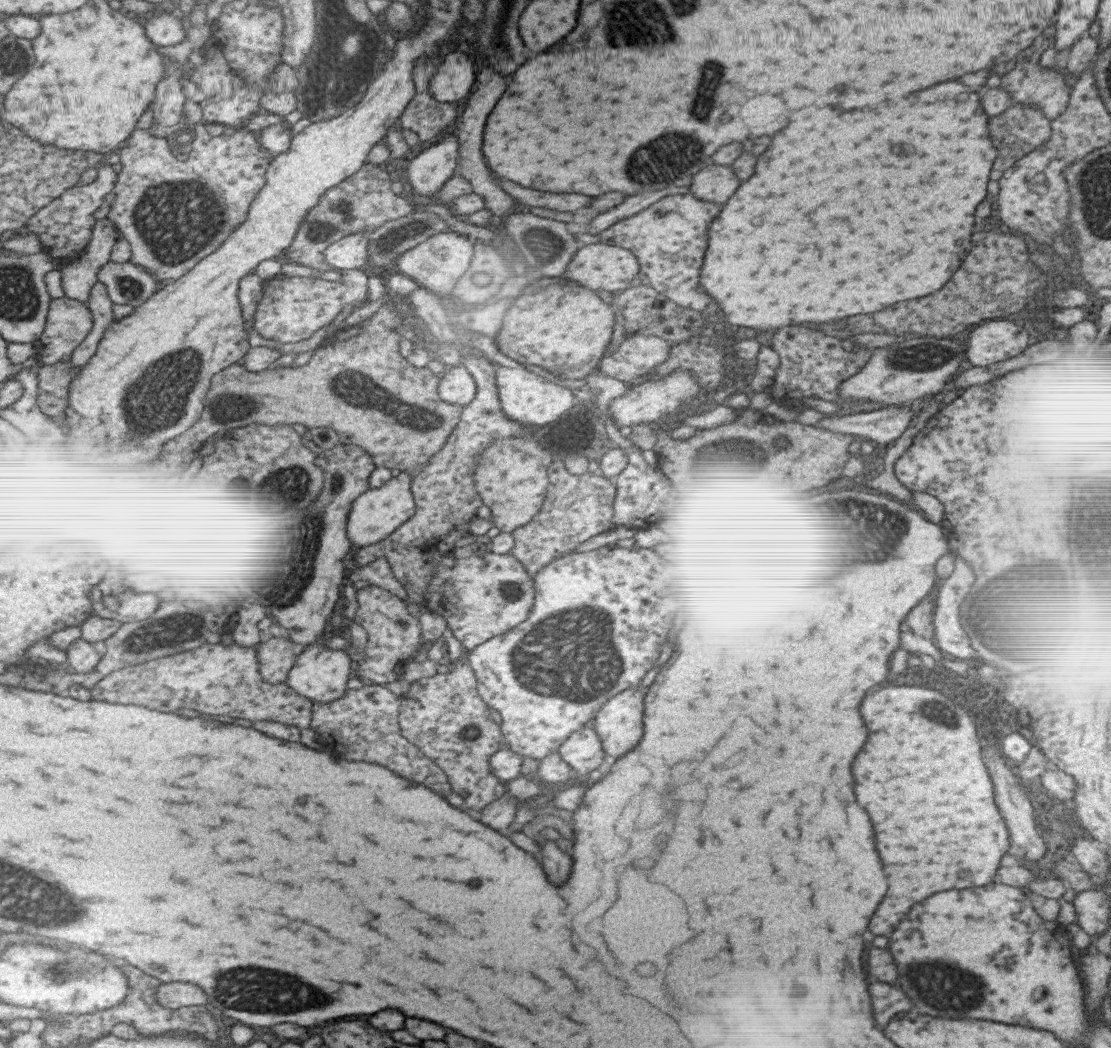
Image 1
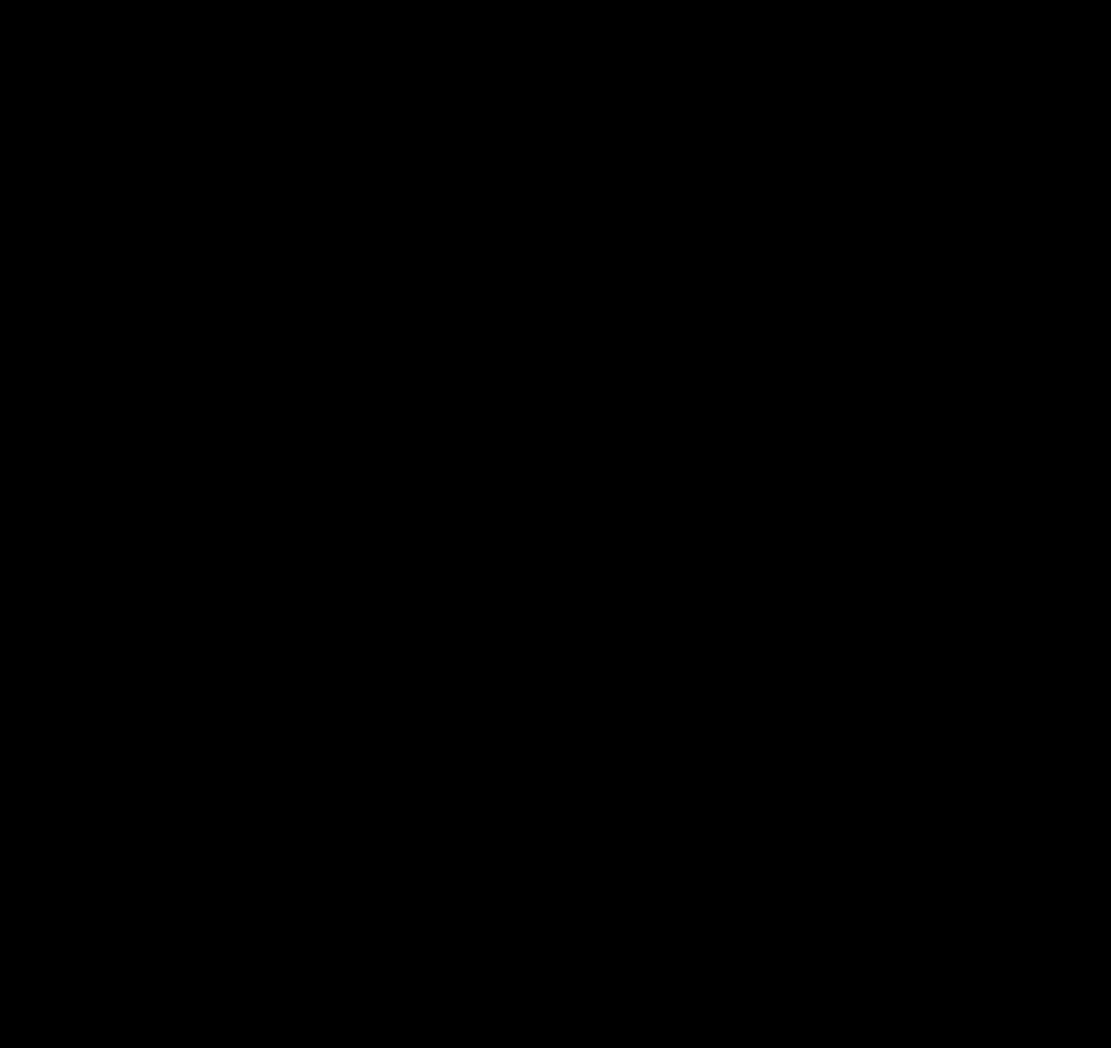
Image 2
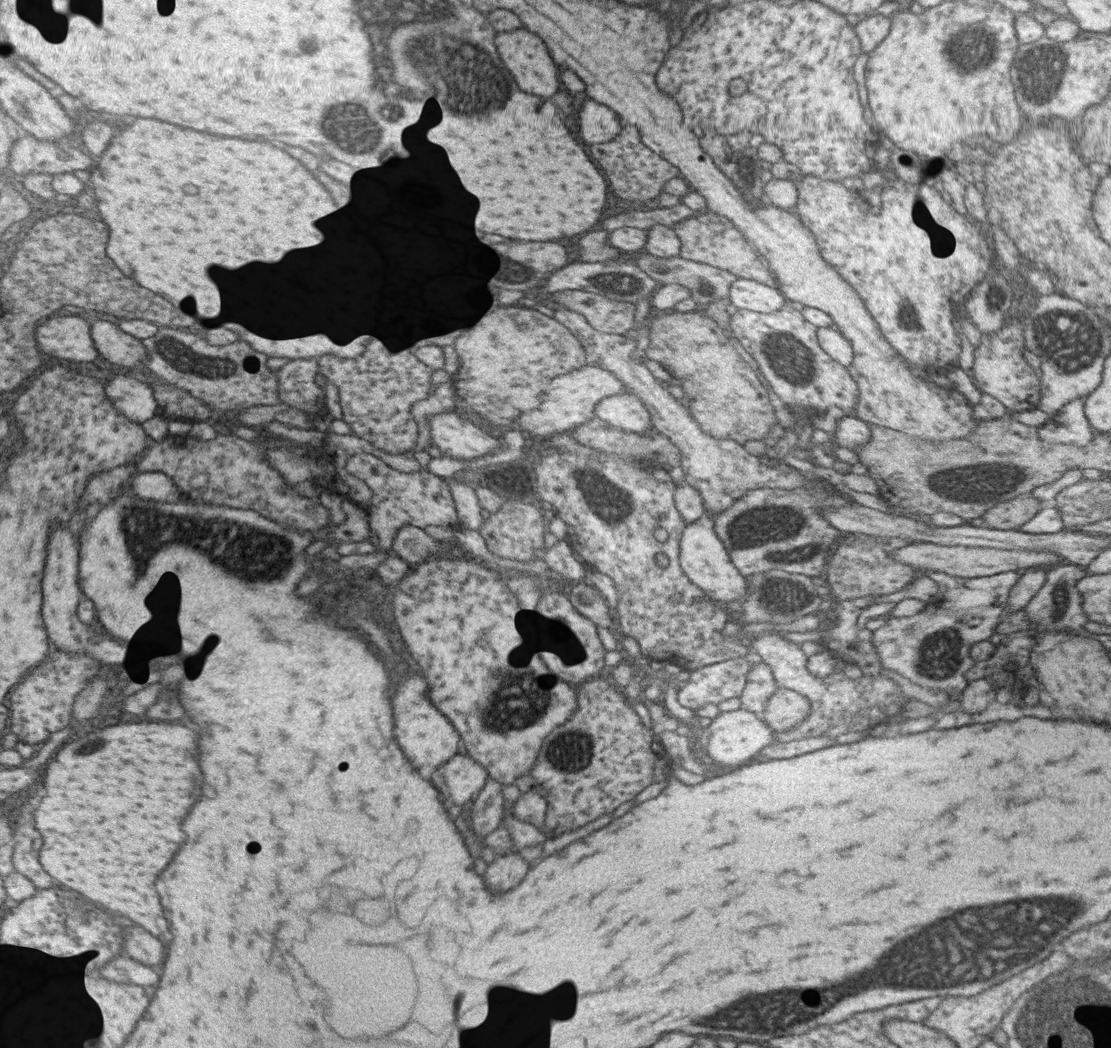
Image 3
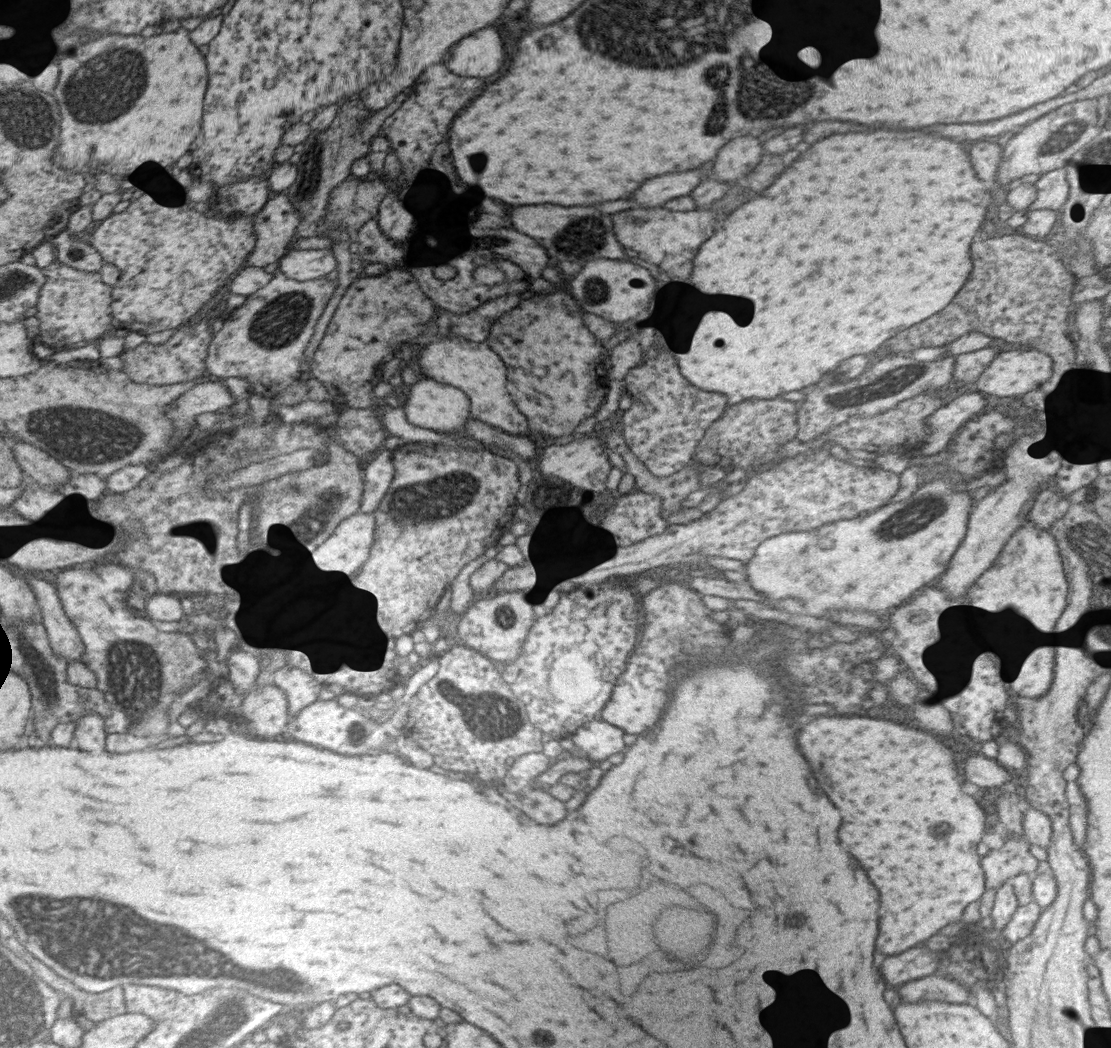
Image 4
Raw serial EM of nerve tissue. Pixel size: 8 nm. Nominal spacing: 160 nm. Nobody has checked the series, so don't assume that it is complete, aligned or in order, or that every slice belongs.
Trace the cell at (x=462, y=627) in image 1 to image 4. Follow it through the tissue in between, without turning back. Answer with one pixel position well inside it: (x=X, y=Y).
(x=498, y=629)

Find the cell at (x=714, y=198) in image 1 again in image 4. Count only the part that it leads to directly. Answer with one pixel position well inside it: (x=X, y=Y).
(x=740, y=156)

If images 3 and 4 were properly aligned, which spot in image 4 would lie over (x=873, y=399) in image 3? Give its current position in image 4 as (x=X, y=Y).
(x=202, y=353)

